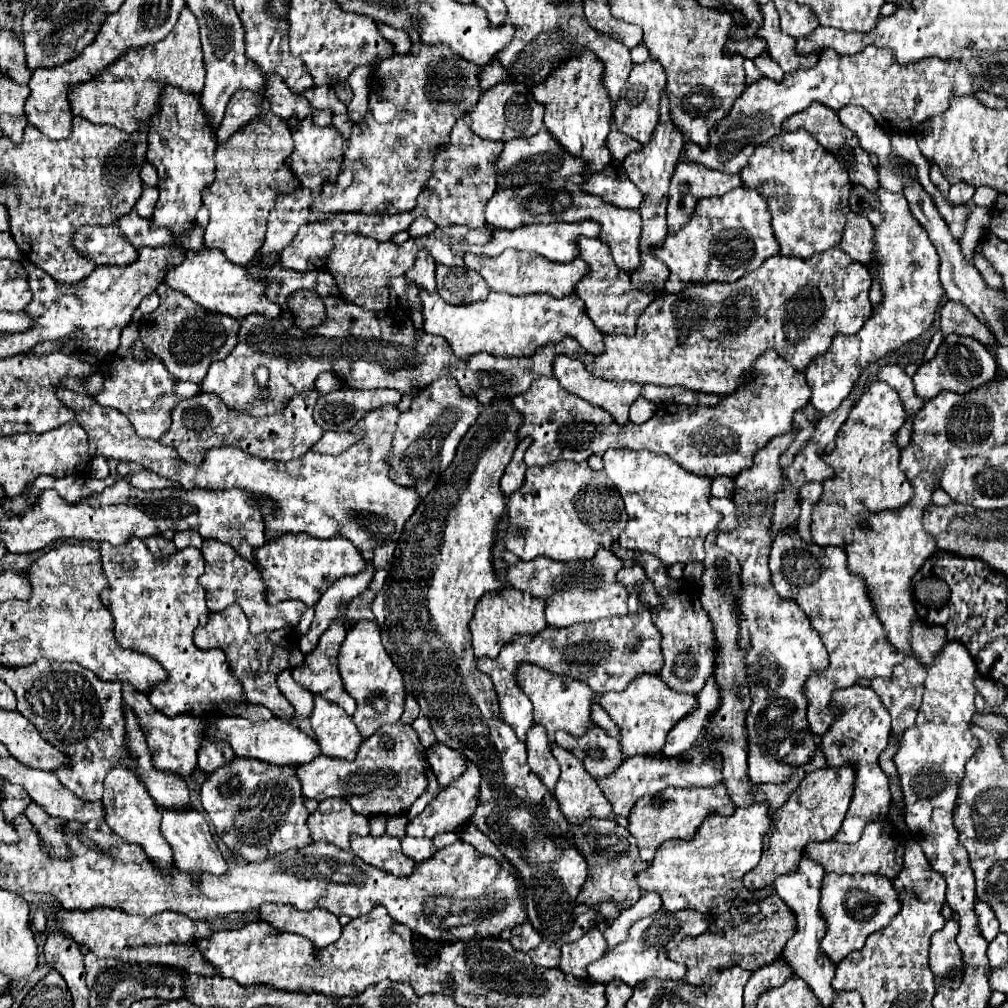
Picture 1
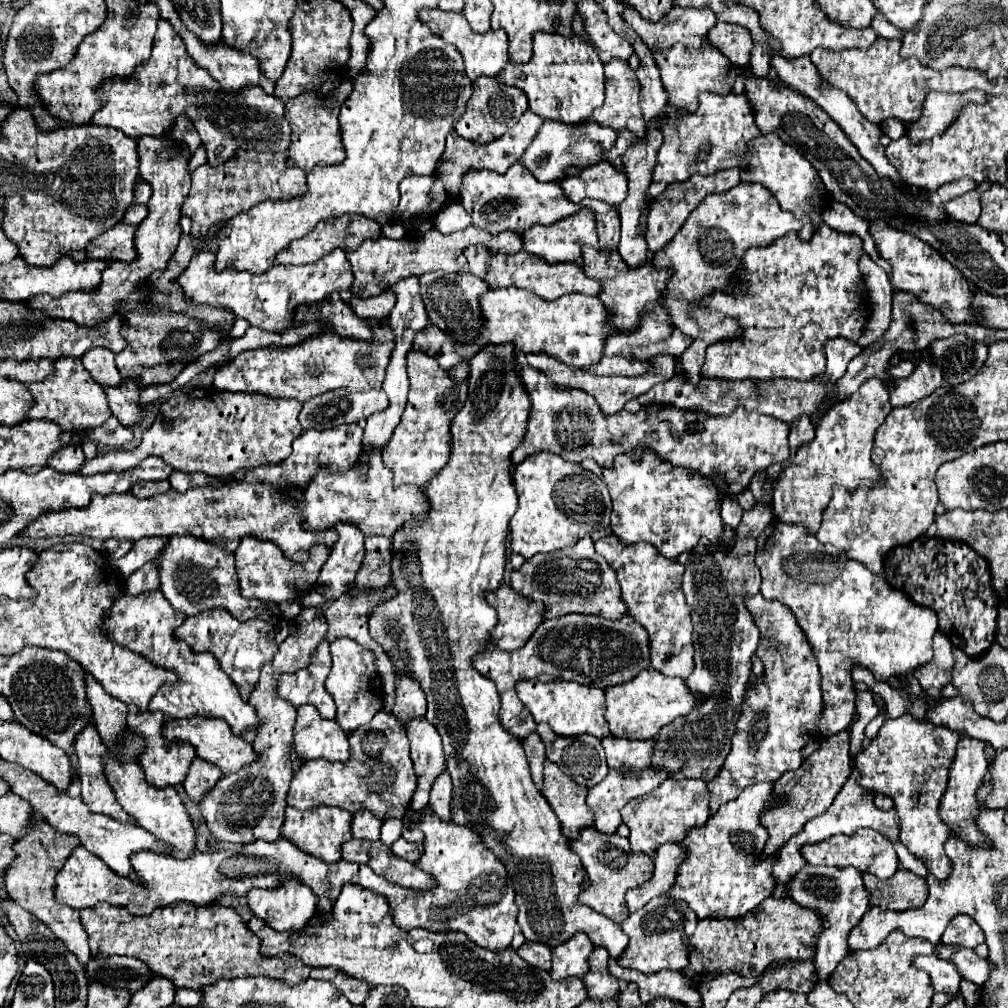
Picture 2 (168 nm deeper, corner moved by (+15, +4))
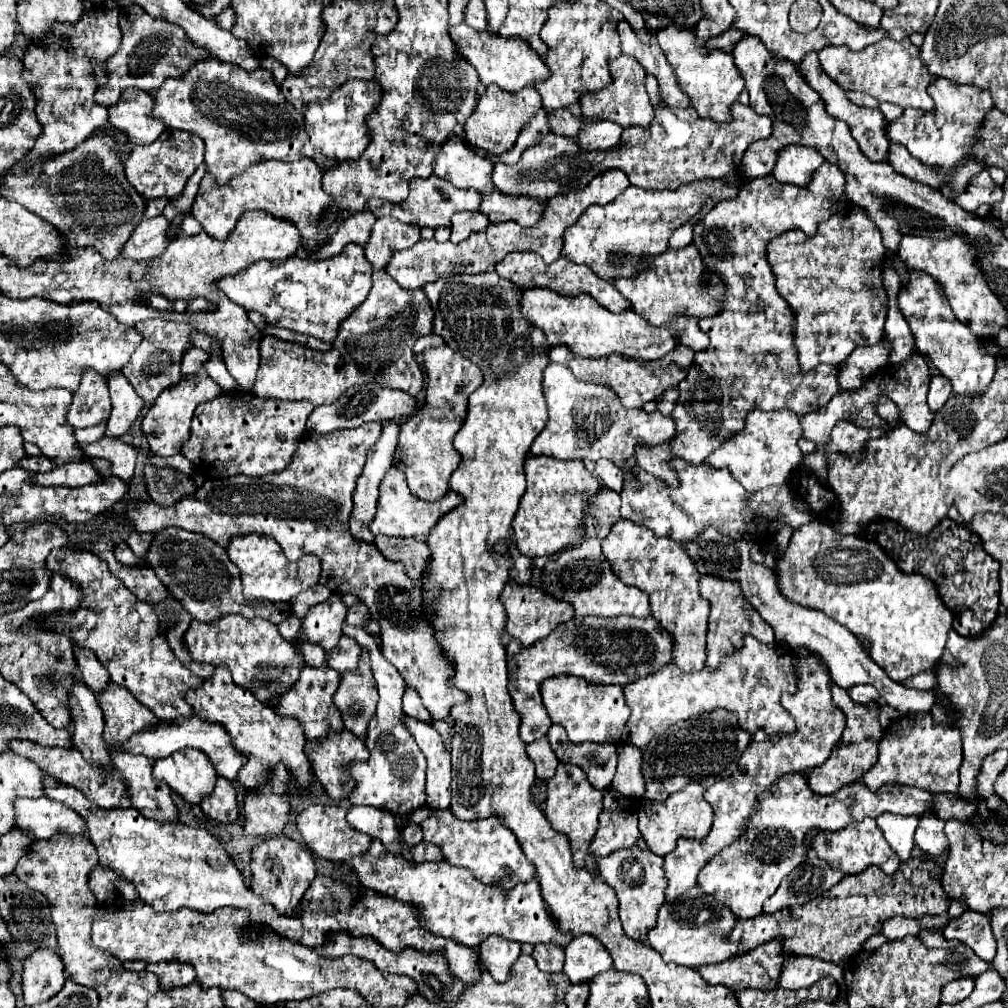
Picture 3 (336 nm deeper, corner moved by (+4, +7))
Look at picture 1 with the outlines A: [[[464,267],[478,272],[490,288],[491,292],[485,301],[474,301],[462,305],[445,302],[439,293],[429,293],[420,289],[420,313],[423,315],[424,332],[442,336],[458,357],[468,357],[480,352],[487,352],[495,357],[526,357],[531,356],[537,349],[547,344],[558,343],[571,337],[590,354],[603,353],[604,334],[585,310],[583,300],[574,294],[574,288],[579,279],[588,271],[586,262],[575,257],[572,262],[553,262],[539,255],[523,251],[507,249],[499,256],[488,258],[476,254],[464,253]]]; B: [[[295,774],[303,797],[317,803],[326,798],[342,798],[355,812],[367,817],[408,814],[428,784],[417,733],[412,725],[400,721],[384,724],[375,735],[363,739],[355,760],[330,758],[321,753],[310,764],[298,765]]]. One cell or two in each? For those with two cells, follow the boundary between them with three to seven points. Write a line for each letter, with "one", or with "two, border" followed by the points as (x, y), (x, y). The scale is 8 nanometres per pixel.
A: two, border (491, 291), (512, 294), (546, 292), (554, 297), (562, 297), (573, 293)
B: one

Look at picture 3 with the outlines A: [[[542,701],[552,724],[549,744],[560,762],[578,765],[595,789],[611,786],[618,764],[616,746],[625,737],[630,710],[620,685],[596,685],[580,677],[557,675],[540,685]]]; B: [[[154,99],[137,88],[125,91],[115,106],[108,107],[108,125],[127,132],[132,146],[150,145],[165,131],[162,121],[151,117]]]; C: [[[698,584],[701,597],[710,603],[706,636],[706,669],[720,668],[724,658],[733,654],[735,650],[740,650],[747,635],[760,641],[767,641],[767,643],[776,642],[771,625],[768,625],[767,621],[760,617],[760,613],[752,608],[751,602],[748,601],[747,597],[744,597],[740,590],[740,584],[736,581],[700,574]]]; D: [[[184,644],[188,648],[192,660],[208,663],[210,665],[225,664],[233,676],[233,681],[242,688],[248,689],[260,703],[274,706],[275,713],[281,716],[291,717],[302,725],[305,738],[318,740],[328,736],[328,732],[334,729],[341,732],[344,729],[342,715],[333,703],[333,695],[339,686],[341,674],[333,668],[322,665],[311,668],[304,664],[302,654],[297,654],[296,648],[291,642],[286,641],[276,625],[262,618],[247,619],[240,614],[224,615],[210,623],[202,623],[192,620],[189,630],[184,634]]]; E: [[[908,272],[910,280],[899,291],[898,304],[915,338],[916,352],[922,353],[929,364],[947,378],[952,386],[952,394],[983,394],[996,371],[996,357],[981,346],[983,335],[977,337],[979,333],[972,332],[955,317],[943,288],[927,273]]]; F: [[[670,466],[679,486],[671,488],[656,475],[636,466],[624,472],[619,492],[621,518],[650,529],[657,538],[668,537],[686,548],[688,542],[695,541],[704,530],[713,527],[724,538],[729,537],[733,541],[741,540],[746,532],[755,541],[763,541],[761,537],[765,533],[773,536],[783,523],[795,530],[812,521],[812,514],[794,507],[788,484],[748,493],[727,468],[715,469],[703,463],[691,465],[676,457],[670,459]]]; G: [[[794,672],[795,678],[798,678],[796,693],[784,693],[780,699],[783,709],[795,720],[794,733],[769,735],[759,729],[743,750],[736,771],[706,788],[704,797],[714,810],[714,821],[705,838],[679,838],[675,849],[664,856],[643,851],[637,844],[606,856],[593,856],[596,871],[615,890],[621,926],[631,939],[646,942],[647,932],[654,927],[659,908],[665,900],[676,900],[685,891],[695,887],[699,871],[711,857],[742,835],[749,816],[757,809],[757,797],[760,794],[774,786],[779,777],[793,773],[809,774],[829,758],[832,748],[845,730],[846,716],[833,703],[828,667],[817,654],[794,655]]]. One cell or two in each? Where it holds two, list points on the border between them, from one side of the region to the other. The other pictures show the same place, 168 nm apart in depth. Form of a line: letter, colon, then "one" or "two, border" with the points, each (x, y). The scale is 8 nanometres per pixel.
A: two, border (552, 724), (560, 725), (567, 738), (576, 743), (589, 740), (616, 745)
B: one
C: one
D: two, border (305, 664), (300, 669), (298, 678), (273, 704)
E: one
F: one
G: two, border (664, 856), (663, 867), (667, 882), (664, 890), (665, 899)

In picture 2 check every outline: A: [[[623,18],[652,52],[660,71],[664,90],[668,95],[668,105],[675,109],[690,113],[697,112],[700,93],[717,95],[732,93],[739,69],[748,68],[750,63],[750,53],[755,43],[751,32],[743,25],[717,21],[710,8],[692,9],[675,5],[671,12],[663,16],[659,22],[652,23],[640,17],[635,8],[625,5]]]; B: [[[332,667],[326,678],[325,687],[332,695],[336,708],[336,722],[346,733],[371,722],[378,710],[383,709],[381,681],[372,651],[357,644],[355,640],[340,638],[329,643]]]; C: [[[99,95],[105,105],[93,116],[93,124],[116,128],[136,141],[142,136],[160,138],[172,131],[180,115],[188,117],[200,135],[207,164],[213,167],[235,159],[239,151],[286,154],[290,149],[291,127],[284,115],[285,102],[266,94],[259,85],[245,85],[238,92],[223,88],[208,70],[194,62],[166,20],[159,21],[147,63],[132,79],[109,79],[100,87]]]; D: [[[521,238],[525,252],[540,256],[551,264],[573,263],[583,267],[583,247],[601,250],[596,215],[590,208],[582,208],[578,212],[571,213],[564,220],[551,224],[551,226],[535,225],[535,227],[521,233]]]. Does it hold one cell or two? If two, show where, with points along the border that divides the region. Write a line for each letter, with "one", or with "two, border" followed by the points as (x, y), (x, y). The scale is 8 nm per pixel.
A: two, border (717, 21), (707, 32), (707, 38), (739, 68)
B: one
C: one
D: one

